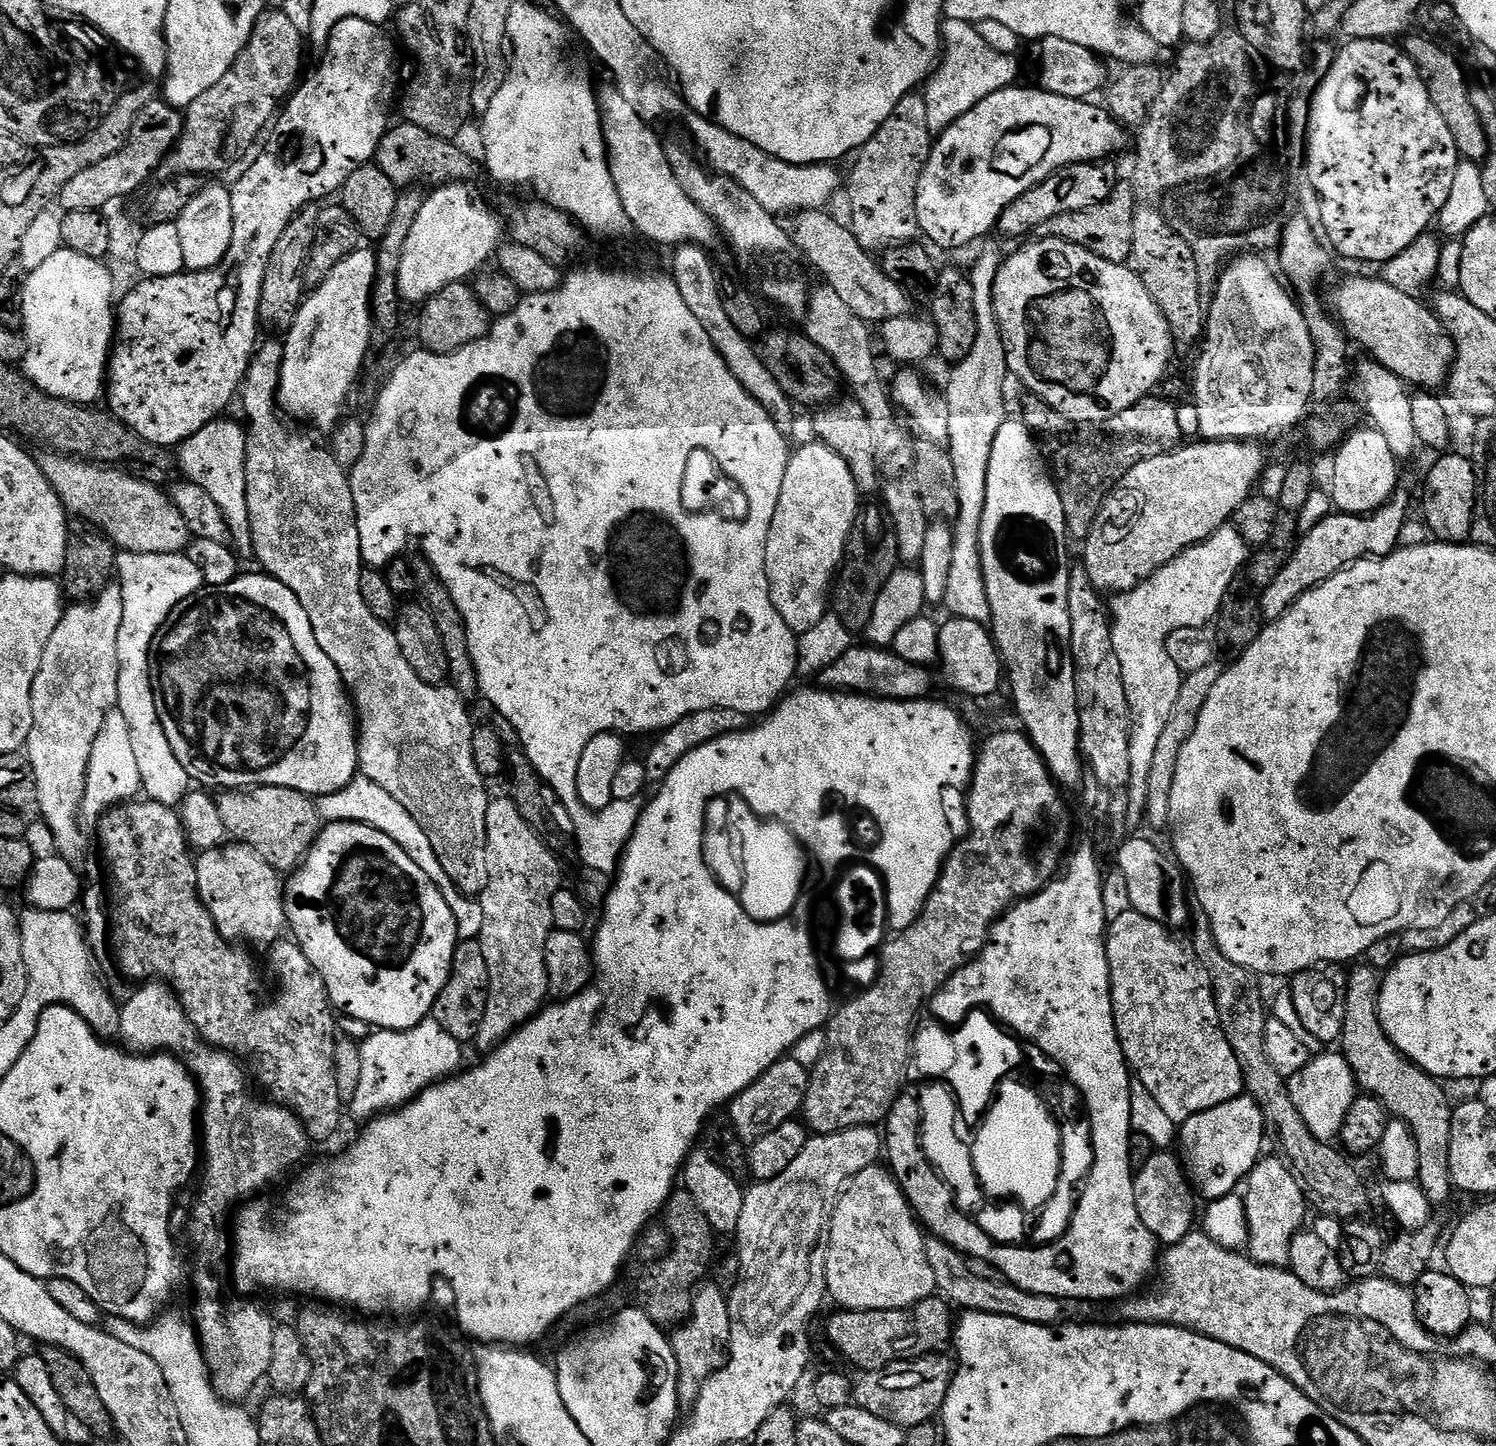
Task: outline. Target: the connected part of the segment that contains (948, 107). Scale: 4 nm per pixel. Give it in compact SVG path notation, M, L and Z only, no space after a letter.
M945 19L942 24L942 55L938 67L922 88L928 107L928 129L934 134L944 132L954 121L974 110L982 98L990 98L990 94L1013 87L1017 83L1016 62L1013 57L993 50L982 39L982 34L978 34L976 25Z

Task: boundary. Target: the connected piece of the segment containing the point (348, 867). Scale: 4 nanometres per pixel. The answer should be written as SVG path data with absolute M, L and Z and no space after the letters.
M338 822L337 824L325 823L320 829L320 837L314 842L314 846L308 851L308 857L303 864L287 877L284 890L284 909L288 915L288 928L294 937L295 943L310 958L314 970L322 974L322 982L326 982L328 996L332 1000L333 1009L344 1016L353 1016L362 1022L366 1022L373 1029L397 1032L398 1030L410 1030L418 1026L423 1020L429 1019L432 1014L432 1007L442 994L442 986L446 986L448 975L454 962L454 950L460 940L460 935L454 922L454 914L446 902L446 898L430 882L426 870L394 842L394 838L386 838L378 830L374 830L365 824L355 824L354 822Z

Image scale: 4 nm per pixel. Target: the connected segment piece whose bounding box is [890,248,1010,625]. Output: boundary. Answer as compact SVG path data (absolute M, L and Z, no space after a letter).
M984 248L980 257L970 267L970 279L974 290L974 318L978 326L978 334L974 334L974 346L970 354L962 358L951 369L948 376L948 404L932 388L924 385L924 380L916 370L900 370L896 381L891 381L890 391L892 399L899 411L905 417L916 423L915 431L925 440L932 440L938 445L945 443L950 458L954 462L954 475L958 481L958 514L954 521L955 532L953 534L953 562L950 567L949 585L946 586L946 594L943 603L948 606L953 617L961 616L970 618L974 622L987 625L991 621L990 602L986 598L986 586L983 584L982 558L980 557L980 527L982 526L982 510L986 506L986 474L990 470L990 450L994 450L994 437L1003 426L1006 413L1004 413L1004 379L1009 379L1008 359L1006 358L1006 346L998 326L998 318L994 314L994 278L998 278L998 270L1002 263L1002 255L996 248Z

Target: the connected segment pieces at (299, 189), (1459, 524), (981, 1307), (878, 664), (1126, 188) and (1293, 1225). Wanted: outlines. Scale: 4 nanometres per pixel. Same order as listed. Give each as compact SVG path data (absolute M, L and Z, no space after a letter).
M346 18L342 22L338 22L338 26L334 26L334 30L328 39L328 47L324 49L319 57L319 60L321 60L320 65L316 68L316 73L309 80L307 77L283 105L282 111L278 116L278 123L275 125L275 128L277 127L276 137L273 138L272 145L241 174L240 181L236 185L231 185L230 191L232 193L234 230L236 234L230 242L230 250L226 254L224 261L210 270L202 270L201 272L185 270L176 276L144 278L144 281L137 288L132 288L125 294L124 301L121 304L119 301L116 313L117 326L114 347L108 361L108 374L106 377L106 400L108 396L109 404L107 404L107 407L112 415L117 416L127 428L134 430L134 434L146 438L146 442L154 442L158 446L169 450L175 449L194 434L198 434L198 430L202 430L202 426L206 426L211 420L223 417L227 413L224 411L227 410L228 403L231 400L235 401L237 399L244 383L244 375L248 369L248 363L252 361L252 353L258 347L256 331L262 328L260 318L262 278L266 278L266 266L270 262L270 254L274 254L274 246L278 246L278 238L282 238L282 230L286 230L286 226L290 226L290 222L303 208L315 205L317 202L324 202L316 200L326 199L331 192L332 195L339 193L340 188L346 182L346 178L350 178L350 174L354 174L354 170L358 170L364 164L373 163L378 146L382 142L384 135L388 133L390 127L388 107L391 106L392 99L394 99L394 104L398 96L398 88L396 92L395 68L397 45L394 43L394 40L394 45L392 45L391 38L384 31L385 29L381 25L374 22L366 22L362 18Z
M1444 456L1432 464L1424 480L1424 513L1422 519L1428 531L1439 543L1466 544L1472 539L1474 506L1476 505L1476 471L1471 459L1464 456Z
M929 1235L924 1245L926 1246L926 1262L930 1262L930 1271L934 1273L936 1292L957 1309L998 1314L1002 1318L1018 1318L1018 1322L1031 1324L1052 1326L1057 1323L1055 1320L1060 1316L1062 1304L1055 1296L1034 1294L1007 1282L987 1281L985 1278L970 1274L967 1265L969 1257L934 1235Z
M851 646L836 662L819 672L819 687L830 692L870 696L878 700L923 700L932 688L932 676L922 664L906 662L897 652L875 646Z
M1117 183L1113 187L1110 198L1098 206L1090 206L1090 210L1074 210L1074 214L1058 214L1058 218L1050 218L1042 222L1034 233L1037 240L1065 240L1074 246L1082 246L1098 258L1106 258L1115 264L1127 265L1132 254L1132 214L1138 207L1131 183Z
M1261 1159L1260 1163L1252 1167L1252 1173L1248 1175L1246 1189L1243 1193L1244 1209L1246 1210L1246 1222L1248 1223L1247 1255L1251 1256L1257 1264L1271 1264L1274 1268L1288 1268L1290 1262L1290 1242L1305 1227L1304 1215L1310 1212L1310 1205L1304 1198L1304 1192L1300 1189L1300 1183L1294 1178L1294 1174L1288 1169L1283 1159Z

